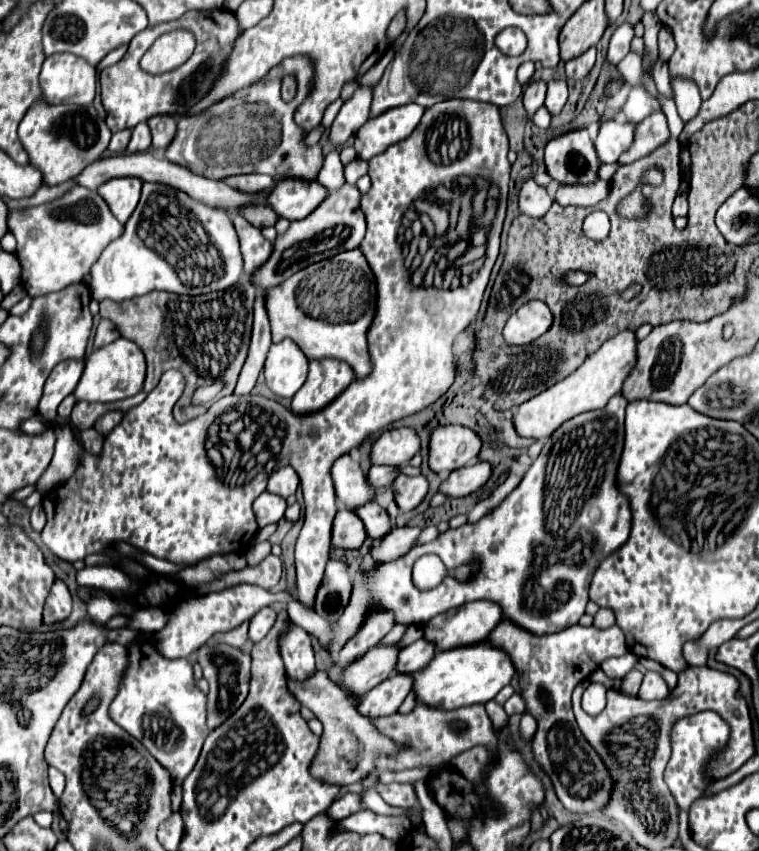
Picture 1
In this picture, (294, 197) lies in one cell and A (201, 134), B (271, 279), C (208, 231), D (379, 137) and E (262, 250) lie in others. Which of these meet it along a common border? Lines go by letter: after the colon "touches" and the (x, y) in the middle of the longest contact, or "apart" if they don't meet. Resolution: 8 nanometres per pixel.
A: touches (299, 178)
B: touches (313, 209)
C: apart
D: apart
E: apart

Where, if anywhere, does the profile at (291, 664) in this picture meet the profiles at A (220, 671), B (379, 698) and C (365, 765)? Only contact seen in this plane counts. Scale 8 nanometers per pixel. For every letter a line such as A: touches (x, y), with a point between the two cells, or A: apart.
A: apart
B: apart
C: touches (302, 681)

